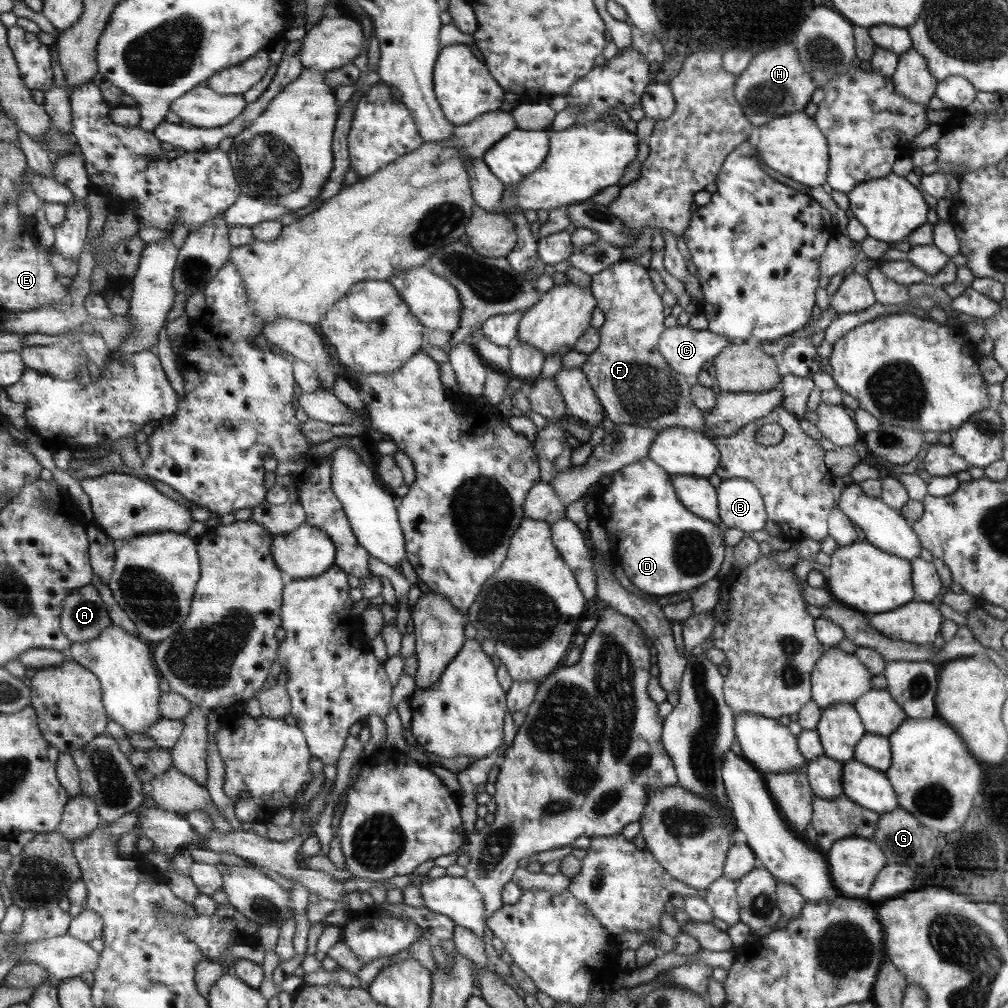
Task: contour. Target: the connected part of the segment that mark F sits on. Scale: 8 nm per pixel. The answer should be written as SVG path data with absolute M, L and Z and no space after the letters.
M629 260L610 264L601 272L591 275L589 288L594 295L595 306L604 314L605 322L598 329L597 348L587 355L580 368L586 373L586 379L594 389L595 396L601 402L607 418L614 424L623 423L657 430L664 427L687 428L695 431L703 429L706 417L690 396L694 380L673 371L659 351L658 340L663 332L661 300L655 294L643 267Z

